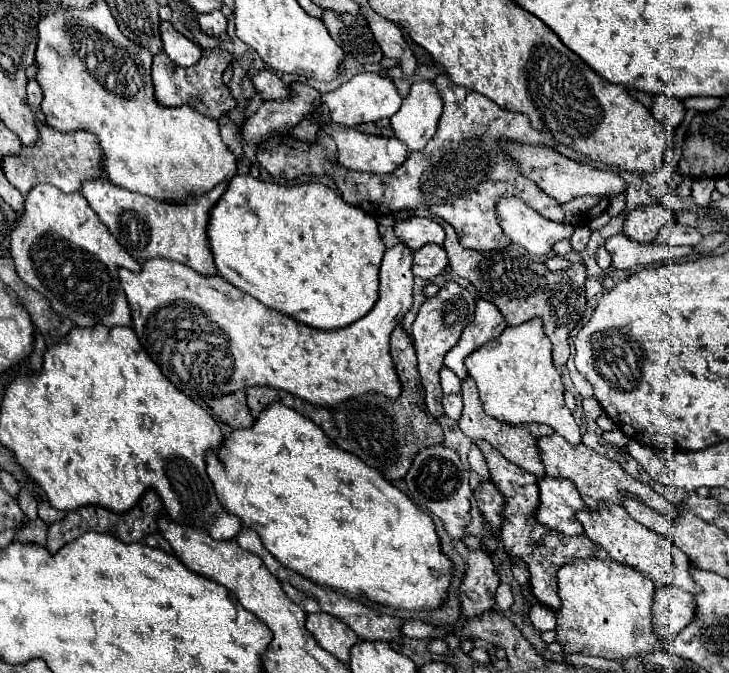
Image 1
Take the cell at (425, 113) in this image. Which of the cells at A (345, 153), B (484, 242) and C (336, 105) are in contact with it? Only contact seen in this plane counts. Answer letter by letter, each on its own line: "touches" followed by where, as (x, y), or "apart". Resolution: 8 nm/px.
A: touches (402, 142)
B: touches (438, 119)
C: touches (398, 109)

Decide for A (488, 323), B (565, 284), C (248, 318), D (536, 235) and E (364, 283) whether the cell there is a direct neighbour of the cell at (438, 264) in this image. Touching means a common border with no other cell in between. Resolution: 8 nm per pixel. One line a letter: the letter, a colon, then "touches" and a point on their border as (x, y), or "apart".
A: apart
B: touches (446, 253)
C: touches (412, 263)
D: apart
E: apart

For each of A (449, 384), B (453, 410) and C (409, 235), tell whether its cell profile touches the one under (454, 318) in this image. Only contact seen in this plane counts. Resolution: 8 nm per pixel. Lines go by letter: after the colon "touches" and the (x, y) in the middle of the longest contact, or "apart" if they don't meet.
A: touches (439, 381)
B: touches (442, 406)
C: apart

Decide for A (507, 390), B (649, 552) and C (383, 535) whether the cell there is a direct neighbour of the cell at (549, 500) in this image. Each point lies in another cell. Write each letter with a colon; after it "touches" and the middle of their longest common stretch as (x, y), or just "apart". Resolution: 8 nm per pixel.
A: apart
B: touches (578, 520)
C: apart

